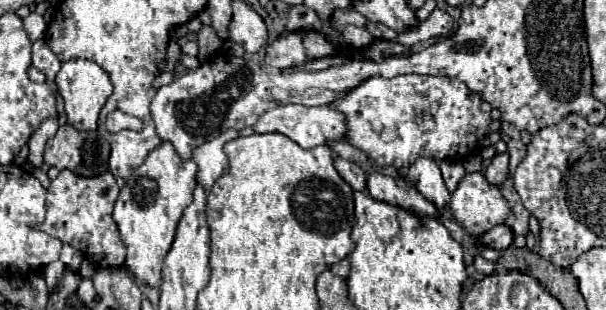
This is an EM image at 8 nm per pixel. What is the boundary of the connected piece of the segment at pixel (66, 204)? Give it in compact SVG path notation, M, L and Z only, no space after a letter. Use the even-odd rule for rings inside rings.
M64 169L48 187L48 211L46 221L40 225L40 229L78 249L84 257L92 259L96 267L122 267L126 259L126 247L112 219L112 209L118 193L120 187L110 171L96 177L76 177L76 173Z

